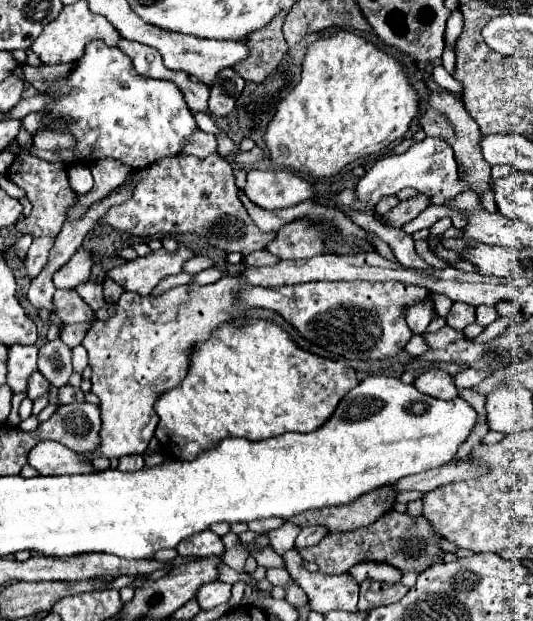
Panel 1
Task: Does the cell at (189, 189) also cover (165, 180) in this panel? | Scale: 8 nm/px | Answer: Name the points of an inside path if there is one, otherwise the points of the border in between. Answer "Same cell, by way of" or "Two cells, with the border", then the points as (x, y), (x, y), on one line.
Same cell, by way of (178, 189)

